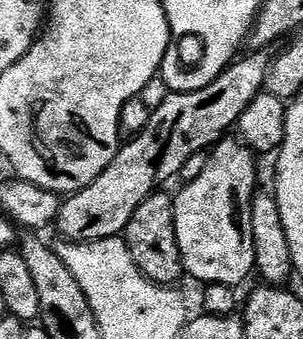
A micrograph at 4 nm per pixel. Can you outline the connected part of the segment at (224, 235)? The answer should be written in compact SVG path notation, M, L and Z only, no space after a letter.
M233 136L222 137L208 155L207 168L203 168L195 180L184 183L181 191L176 191L173 199L175 236L190 279L198 278L201 284L227 284L237 288L255 270L251 204L259 190L258 159L244 142Z

